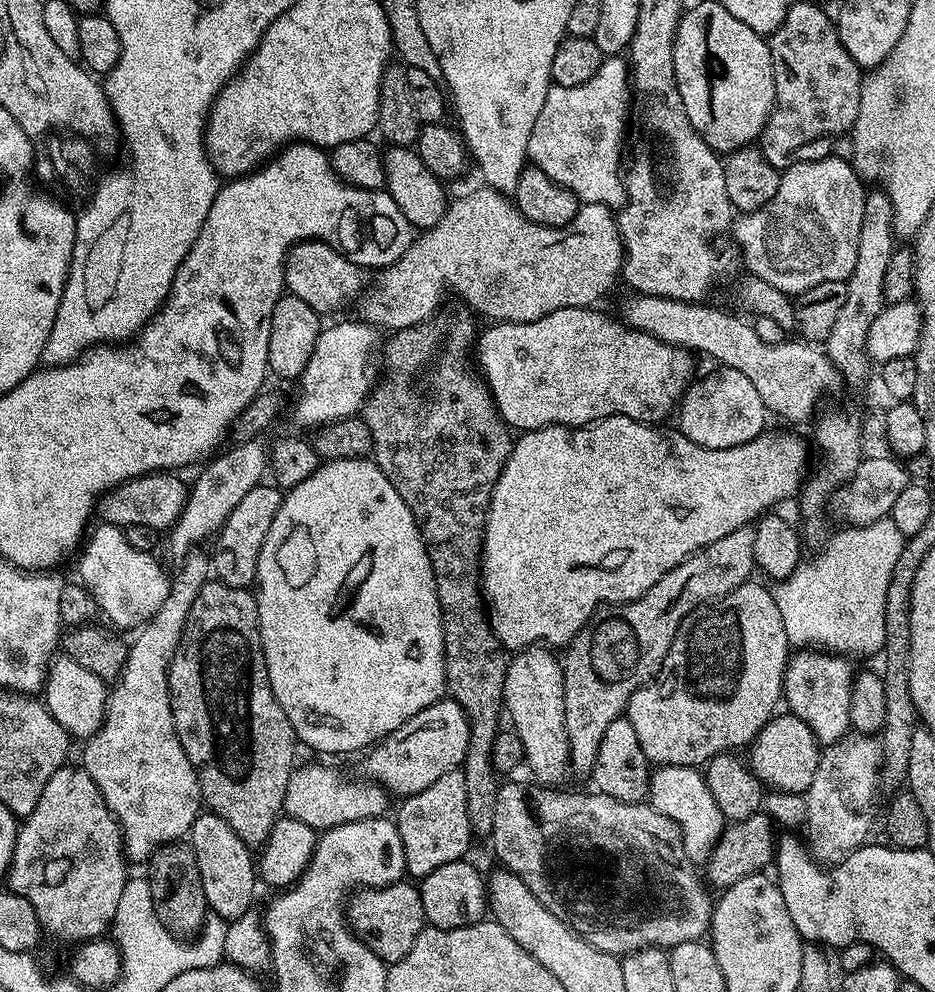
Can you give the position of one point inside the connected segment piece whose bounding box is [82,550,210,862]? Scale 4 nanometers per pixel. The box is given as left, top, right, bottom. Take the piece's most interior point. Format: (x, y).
(135, 758)

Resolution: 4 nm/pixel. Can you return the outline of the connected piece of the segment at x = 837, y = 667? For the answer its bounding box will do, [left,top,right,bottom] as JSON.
[783,650,854,746]

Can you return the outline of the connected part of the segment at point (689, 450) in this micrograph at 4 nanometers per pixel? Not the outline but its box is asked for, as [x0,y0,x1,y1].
[480,416,809,650]

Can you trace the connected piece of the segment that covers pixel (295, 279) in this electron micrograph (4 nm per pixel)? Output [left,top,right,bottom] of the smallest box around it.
[284,240,365,314]

